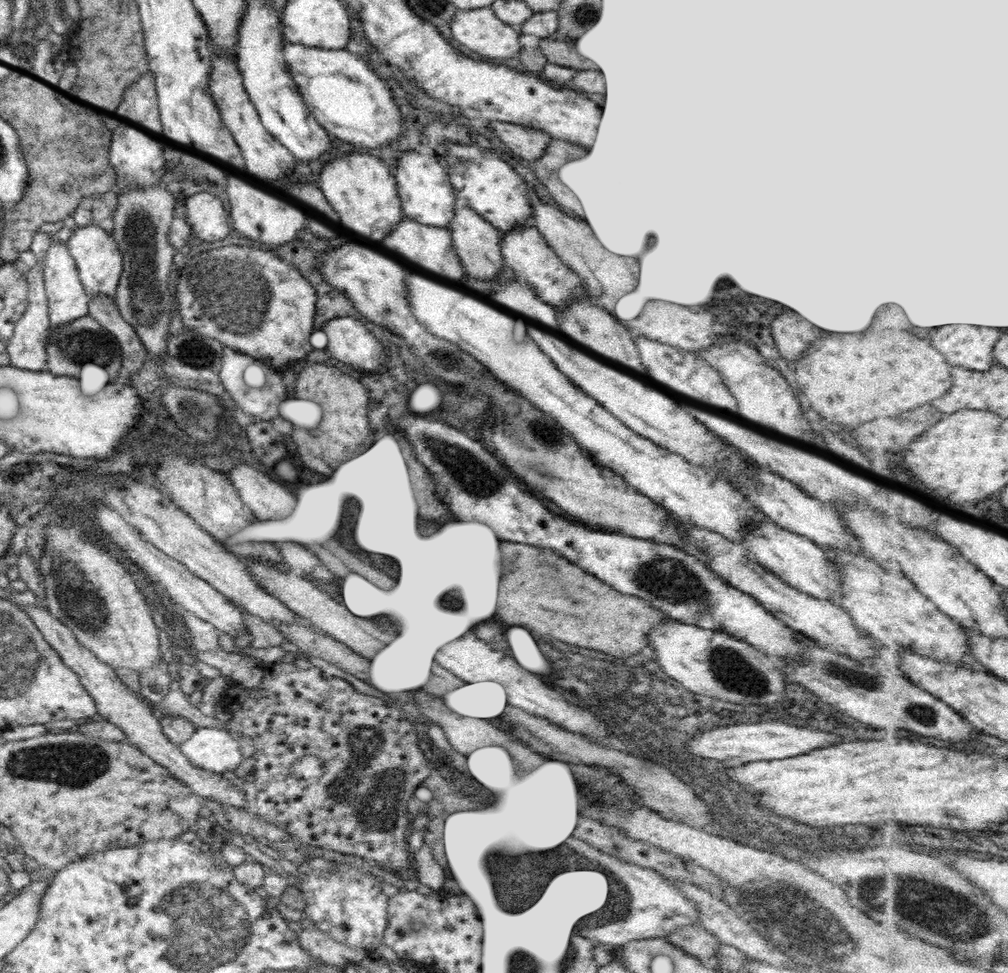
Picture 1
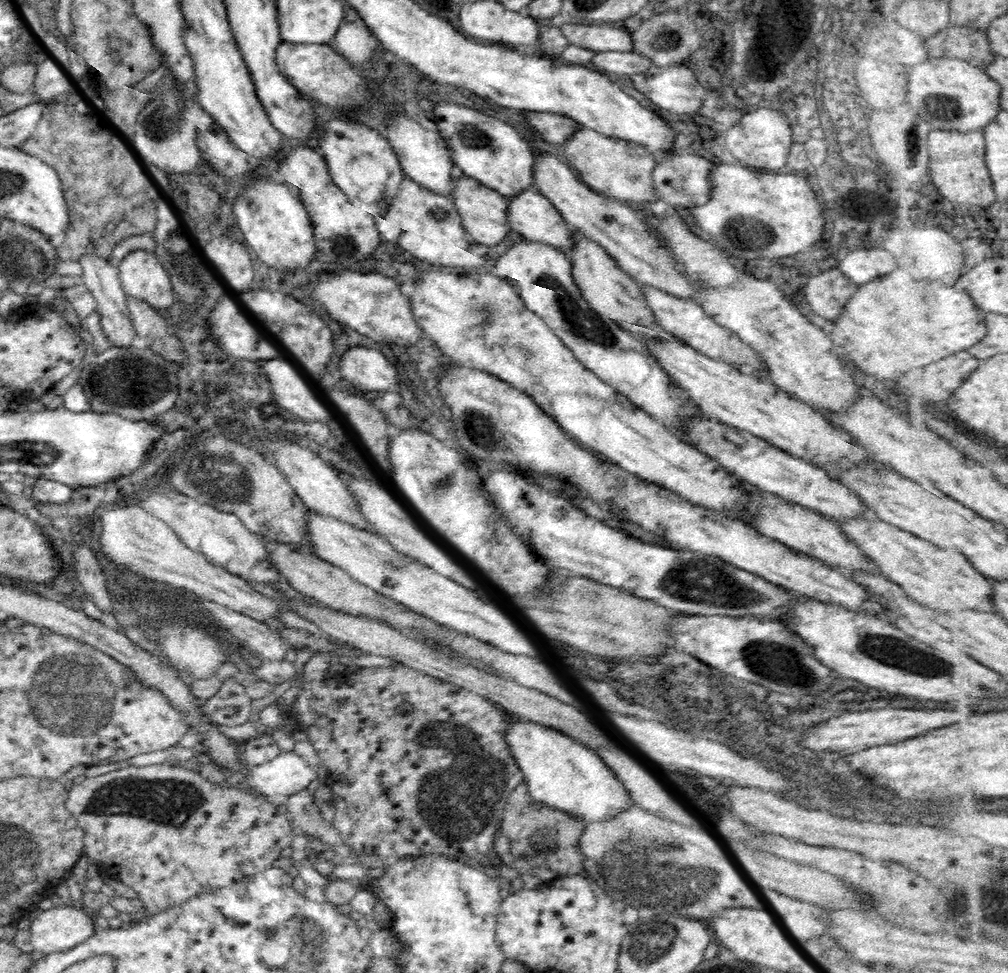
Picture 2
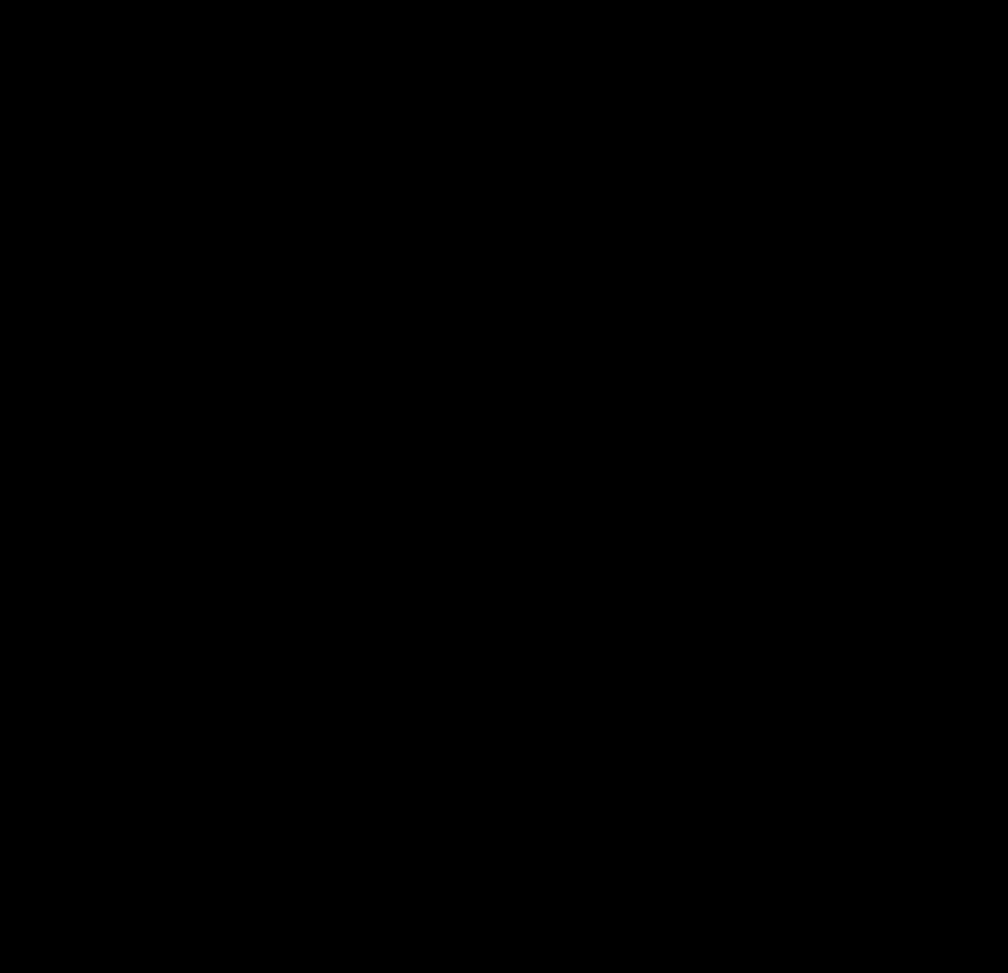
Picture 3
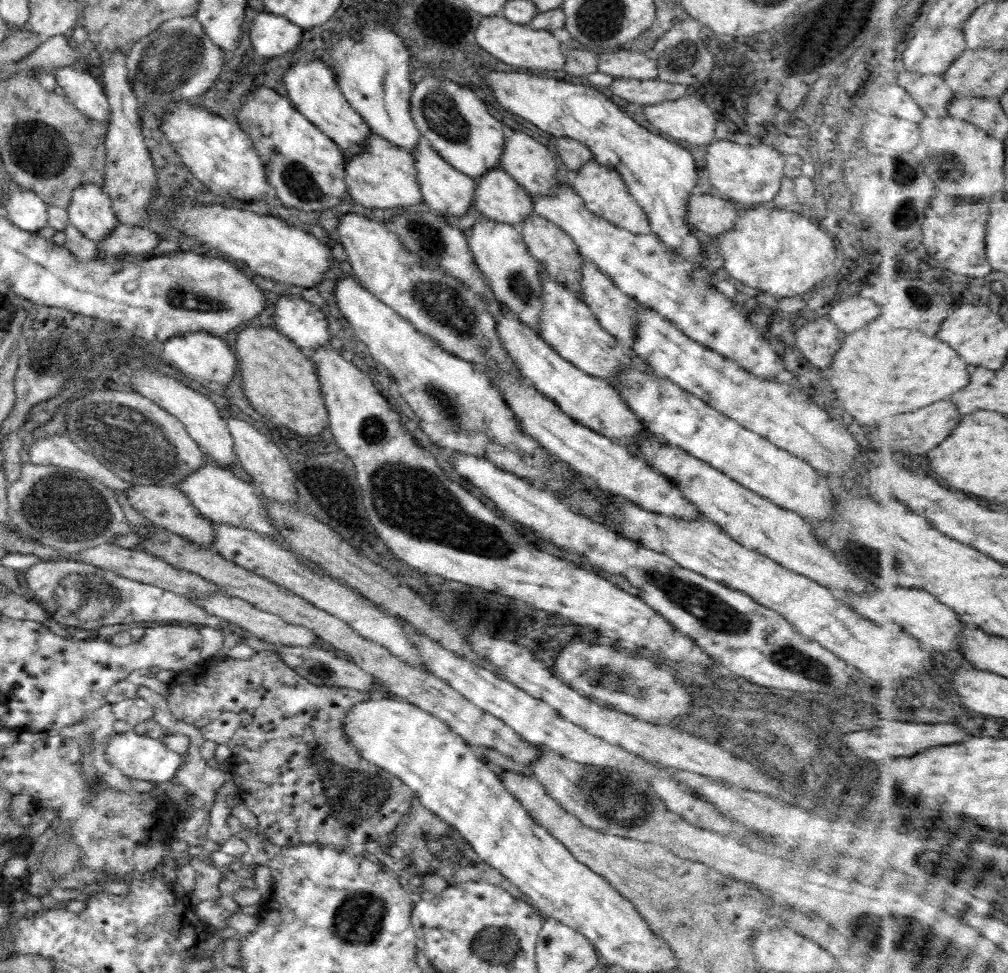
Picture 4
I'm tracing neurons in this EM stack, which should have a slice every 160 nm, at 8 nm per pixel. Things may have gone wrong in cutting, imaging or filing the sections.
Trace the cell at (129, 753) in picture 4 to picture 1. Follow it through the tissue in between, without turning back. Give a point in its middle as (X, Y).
(212, 750)

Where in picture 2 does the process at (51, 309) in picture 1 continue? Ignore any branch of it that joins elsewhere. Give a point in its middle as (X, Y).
(104, 280)

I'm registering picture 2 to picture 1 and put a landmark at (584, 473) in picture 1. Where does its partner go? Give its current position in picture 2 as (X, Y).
(628, 488)

